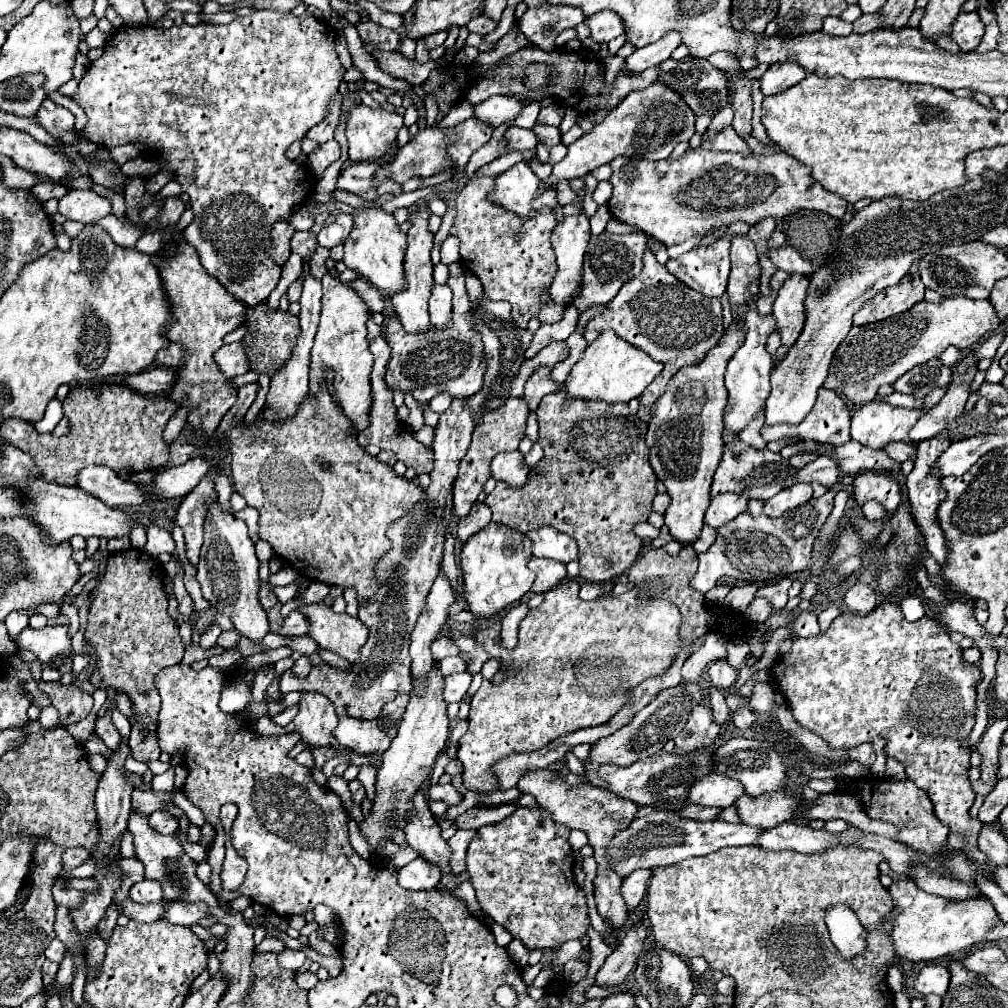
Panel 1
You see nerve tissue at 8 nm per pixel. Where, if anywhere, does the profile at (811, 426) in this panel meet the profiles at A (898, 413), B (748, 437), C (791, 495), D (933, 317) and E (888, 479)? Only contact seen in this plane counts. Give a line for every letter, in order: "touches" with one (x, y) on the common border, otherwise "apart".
A: touches (850, 424)
B: touches (761, 433)
C: apart
D: touches (838, 394)
E: apart

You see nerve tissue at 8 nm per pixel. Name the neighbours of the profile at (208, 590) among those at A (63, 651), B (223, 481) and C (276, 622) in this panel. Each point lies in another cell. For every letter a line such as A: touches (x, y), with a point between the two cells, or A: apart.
A: apart
B: touches (224, 508)
C: touches (268, 621)

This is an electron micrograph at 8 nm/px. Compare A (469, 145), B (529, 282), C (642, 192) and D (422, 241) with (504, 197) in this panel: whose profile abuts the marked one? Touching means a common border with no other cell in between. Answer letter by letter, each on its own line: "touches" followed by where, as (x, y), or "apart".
A: apart
B: touches (510, 210)
C: apart
D: apart

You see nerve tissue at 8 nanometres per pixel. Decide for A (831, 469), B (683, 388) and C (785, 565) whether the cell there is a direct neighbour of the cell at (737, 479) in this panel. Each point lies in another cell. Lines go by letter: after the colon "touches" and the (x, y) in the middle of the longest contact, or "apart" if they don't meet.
A: touches (793, 476)
B: touches (715, 470)
C: touches (758, 499)

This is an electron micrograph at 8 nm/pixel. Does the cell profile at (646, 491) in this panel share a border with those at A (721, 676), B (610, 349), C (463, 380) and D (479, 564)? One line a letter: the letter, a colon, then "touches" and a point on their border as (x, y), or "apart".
A: apart
B: touches (592, 400)
C: apart
D: touches (508, 527)

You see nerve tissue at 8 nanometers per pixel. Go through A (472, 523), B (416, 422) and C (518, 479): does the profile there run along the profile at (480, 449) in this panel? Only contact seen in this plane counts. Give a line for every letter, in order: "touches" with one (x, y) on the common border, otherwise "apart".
A: touches (469, 509)
B: apart
C: touches (495, 456)

